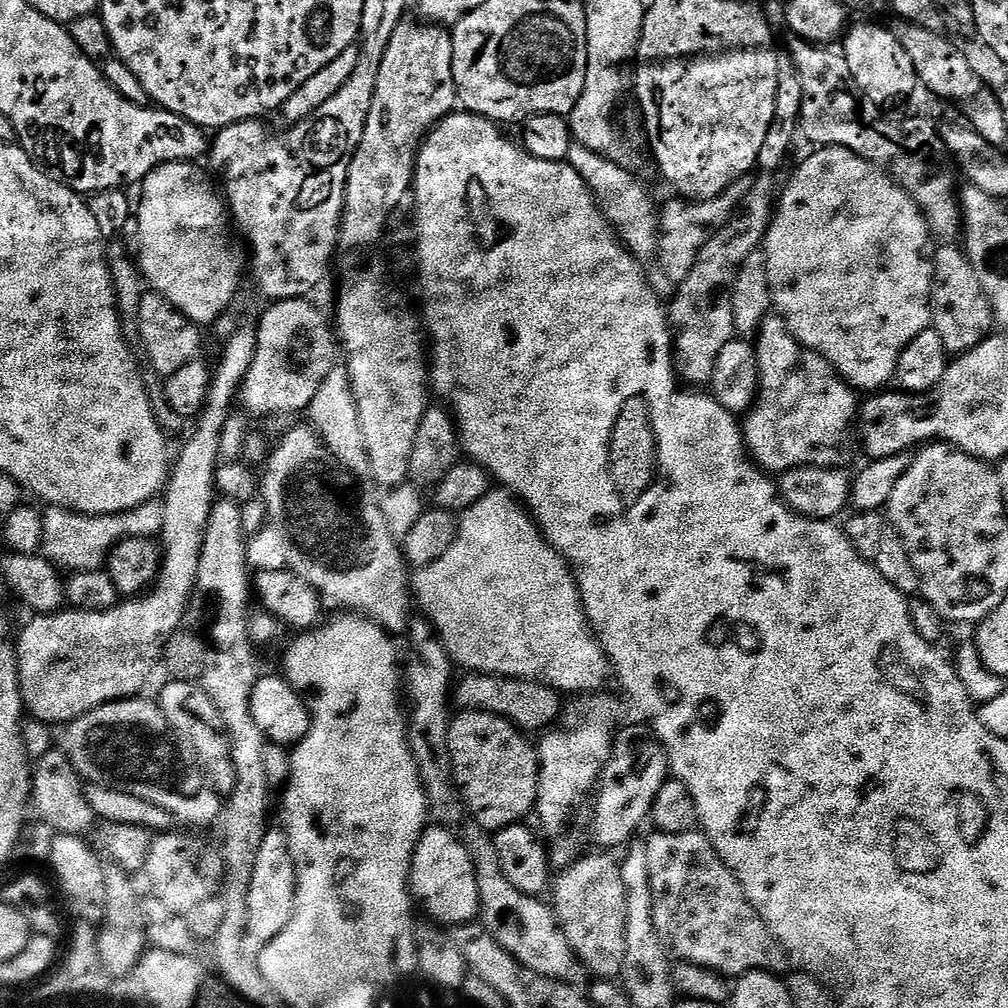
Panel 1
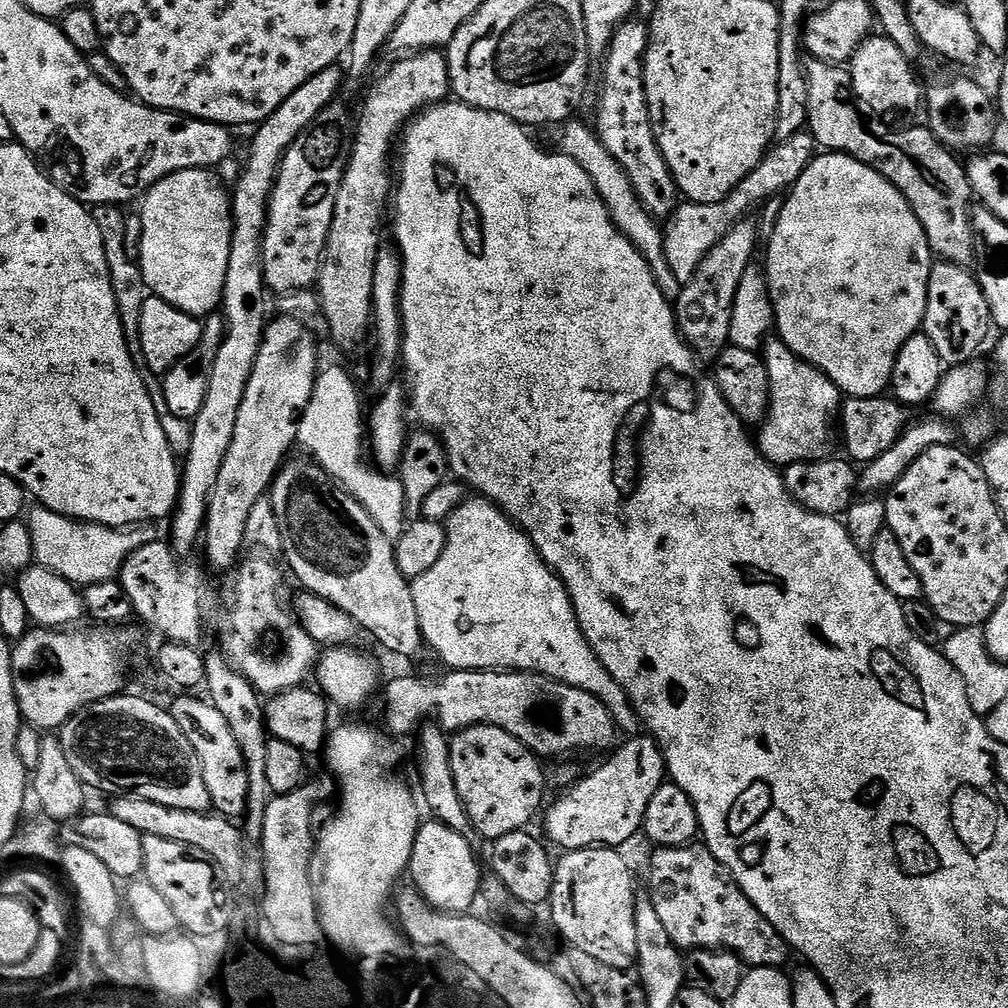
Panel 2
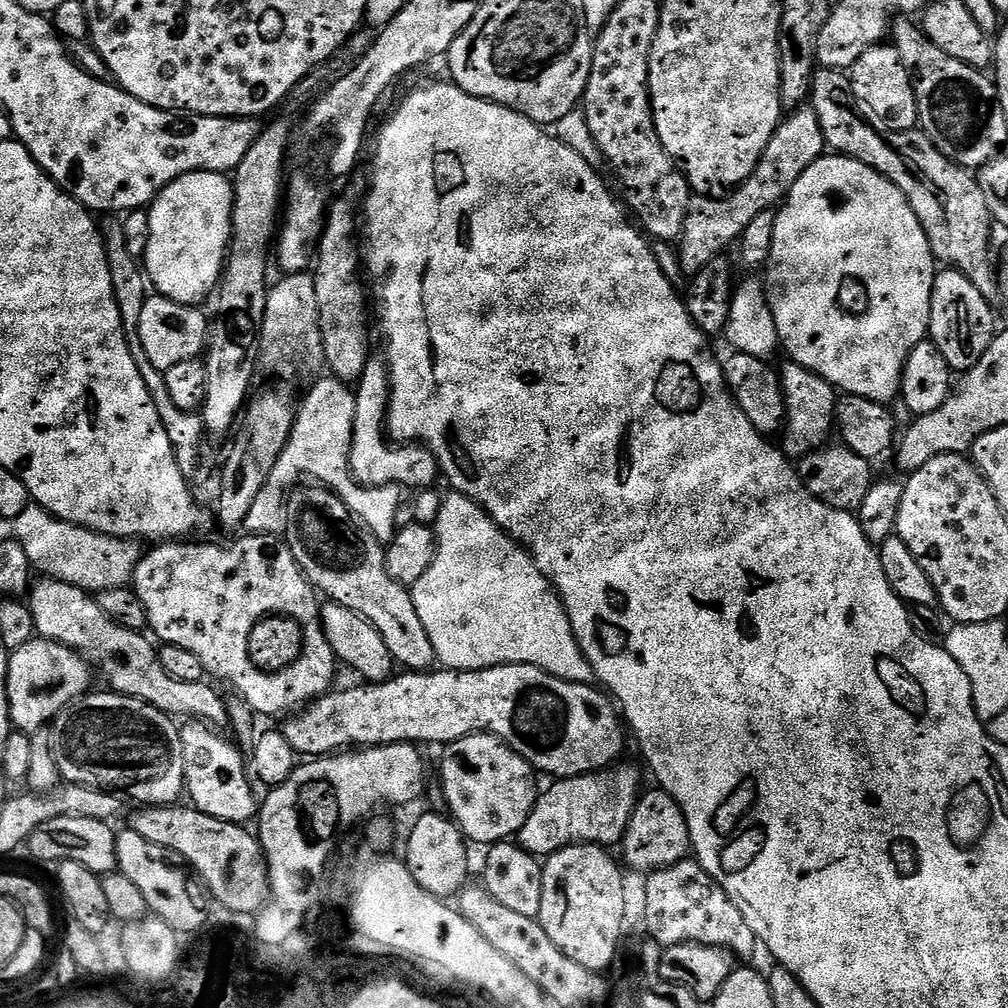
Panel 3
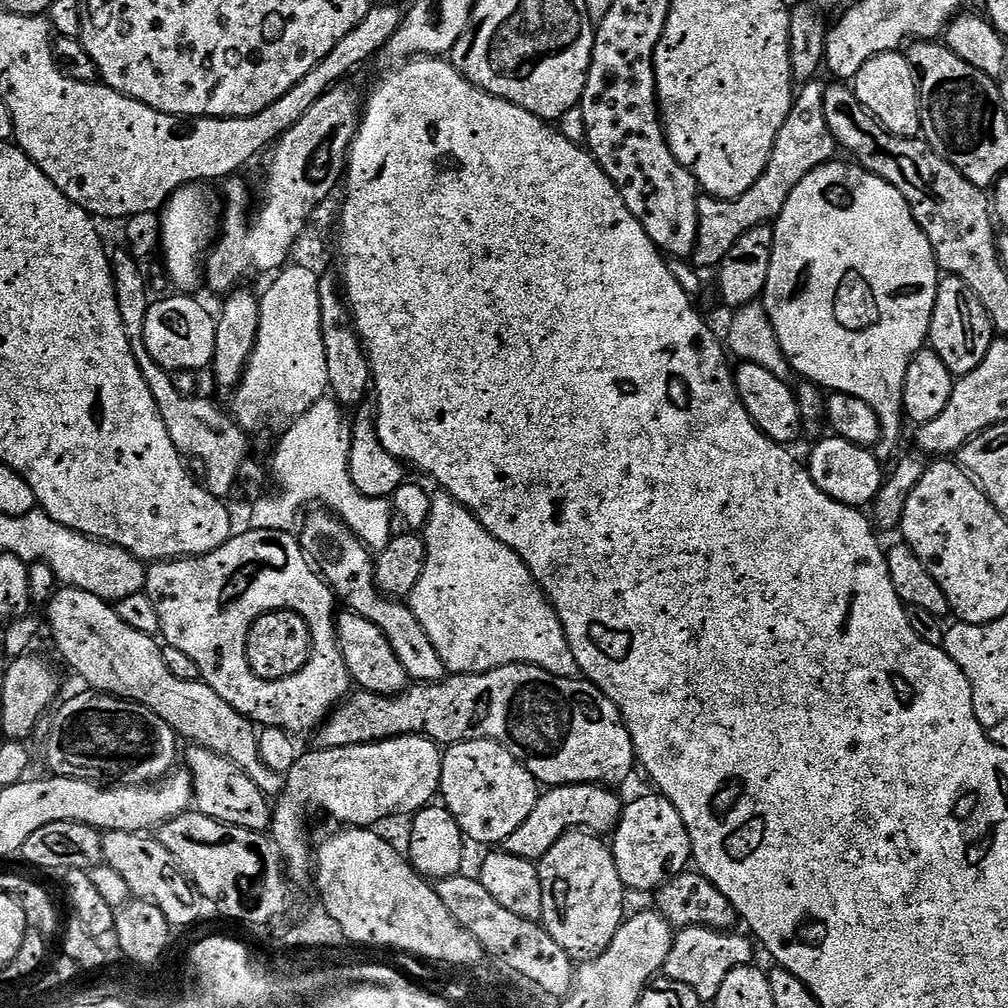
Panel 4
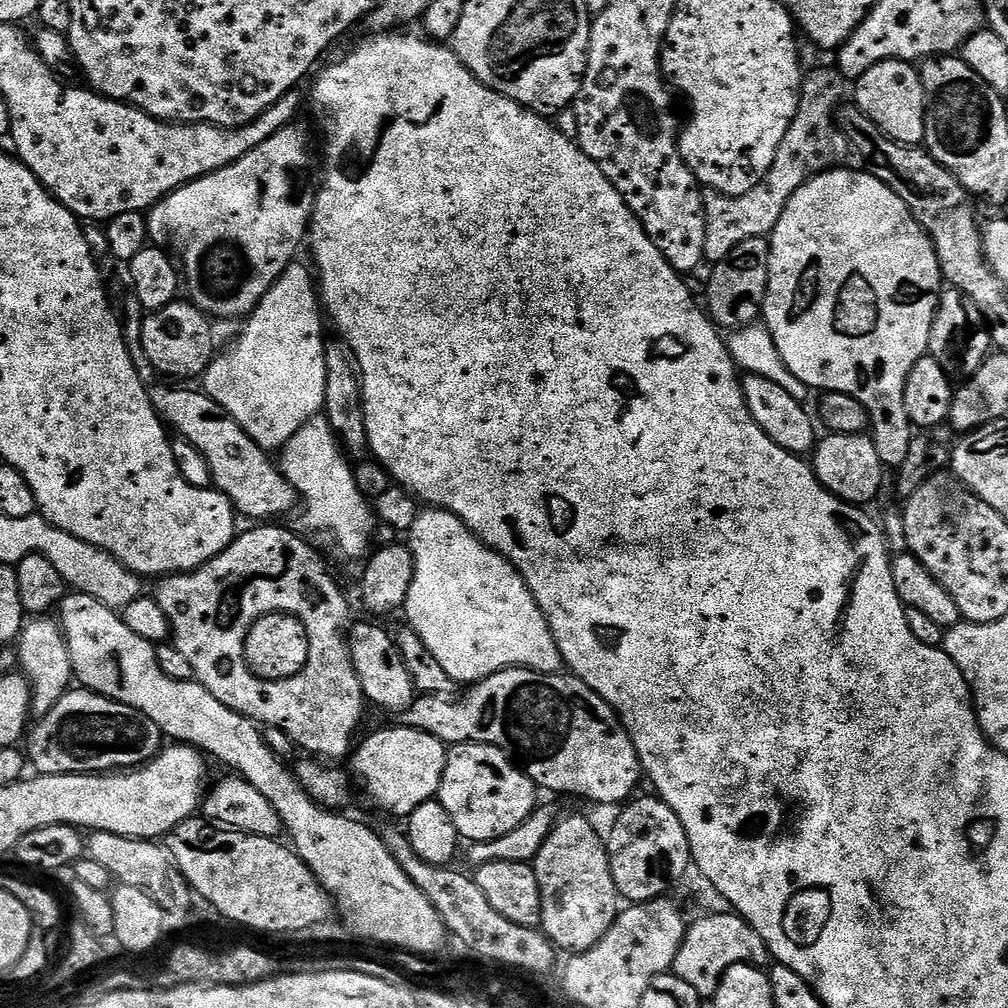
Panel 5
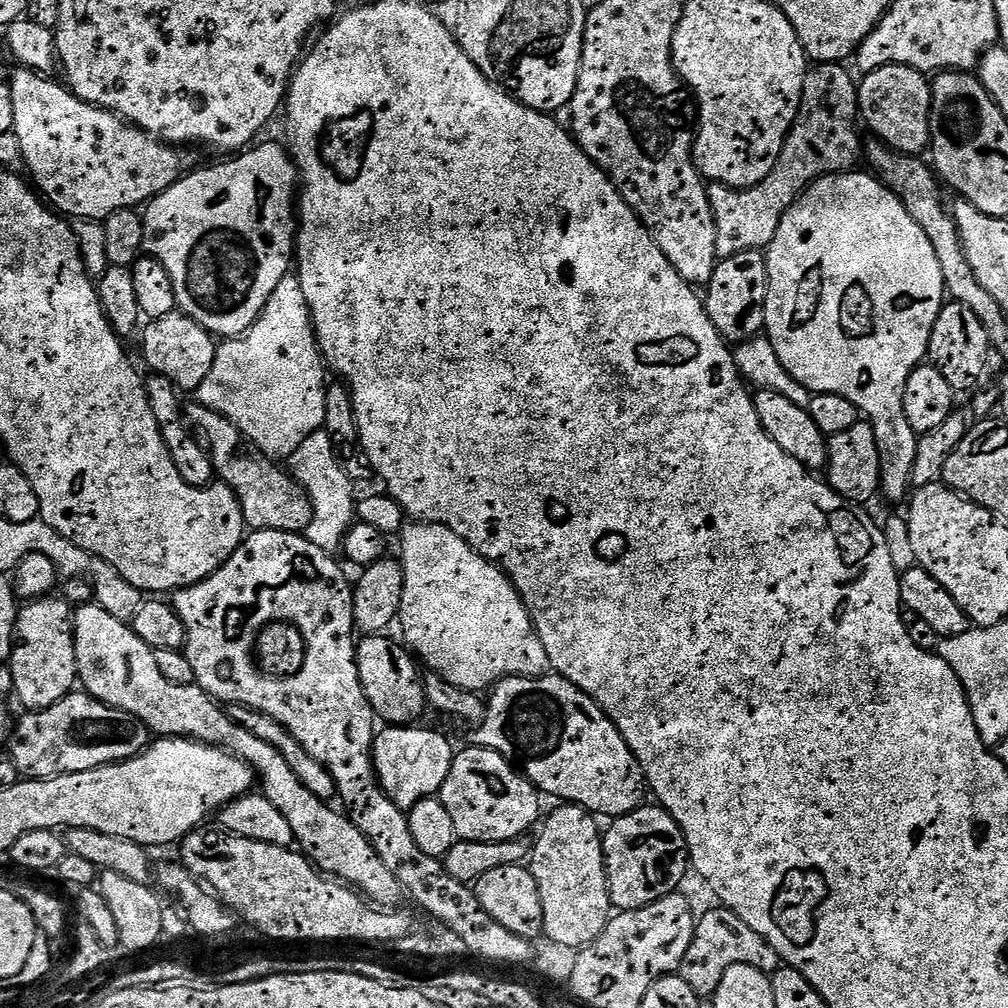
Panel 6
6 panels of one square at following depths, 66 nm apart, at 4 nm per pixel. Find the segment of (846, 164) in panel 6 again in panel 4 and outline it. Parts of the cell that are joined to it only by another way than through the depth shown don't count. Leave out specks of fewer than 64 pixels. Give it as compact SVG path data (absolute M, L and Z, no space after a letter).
M817 78L808 84L799 85L792 101L792 109L782 122L782 130L778 130L778 138L774 142L774 150L770 154L770 162L766 170L762 170L762 178L733 200L719 200L716 196L701 195L698 199L698 238L696 248L690 257L697 269L715 269L730 254L730 246L746 234L746 230L754 230L759 224L772 224L782 214L786 206L786 198L794 194L794 186L806 178L818 166L829 163L838 152L836 139L830 134L830 126L826 126L824 117L825 81Z

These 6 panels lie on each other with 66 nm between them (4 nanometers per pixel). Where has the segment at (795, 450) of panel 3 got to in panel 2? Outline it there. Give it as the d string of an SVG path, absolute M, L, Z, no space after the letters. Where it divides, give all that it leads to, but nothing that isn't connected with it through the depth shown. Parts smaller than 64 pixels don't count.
M779 338L769 339L762 355L770 378L770 406L767 418L758 428L760 453L777 466L829 459L833 455L832 447L838 444L837 420L842 411L840 387L825 372L798 358Z

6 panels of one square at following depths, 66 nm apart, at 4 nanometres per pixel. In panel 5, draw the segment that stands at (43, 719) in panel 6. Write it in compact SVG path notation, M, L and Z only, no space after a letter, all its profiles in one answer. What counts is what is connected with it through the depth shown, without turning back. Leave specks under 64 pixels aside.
M83 686L73 687L58 701L45 717L31 725L26 736L26 756L41 776L66 776L69 774L111 774L121 770L141 767L153 760L161 751L166 737L146 714L114 702Z

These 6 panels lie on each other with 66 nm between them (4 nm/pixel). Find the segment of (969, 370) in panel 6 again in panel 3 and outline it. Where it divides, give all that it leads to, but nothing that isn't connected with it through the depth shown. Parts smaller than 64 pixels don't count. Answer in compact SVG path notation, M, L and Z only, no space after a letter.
M953 268L937 271L932 301L930 302L930 326L928 336L938 346L942 358L946 358L948 367L963 374L973 368L986 354L992 337L998 331L993 305L982 298L982 293L974 287L974 282Z

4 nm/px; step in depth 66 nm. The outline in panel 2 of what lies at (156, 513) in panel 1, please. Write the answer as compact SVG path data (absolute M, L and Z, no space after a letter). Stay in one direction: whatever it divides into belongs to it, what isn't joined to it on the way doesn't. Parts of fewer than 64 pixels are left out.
M39 506L33 507L27 513L26 523L34 542L35 563L46 570L54 570L54 574L77 586L117 579L124 559L158 536L158 532L155 532L152 529L155 527L152 526L107 528L101 524L86 524L83 520L72 520L69 516Z

